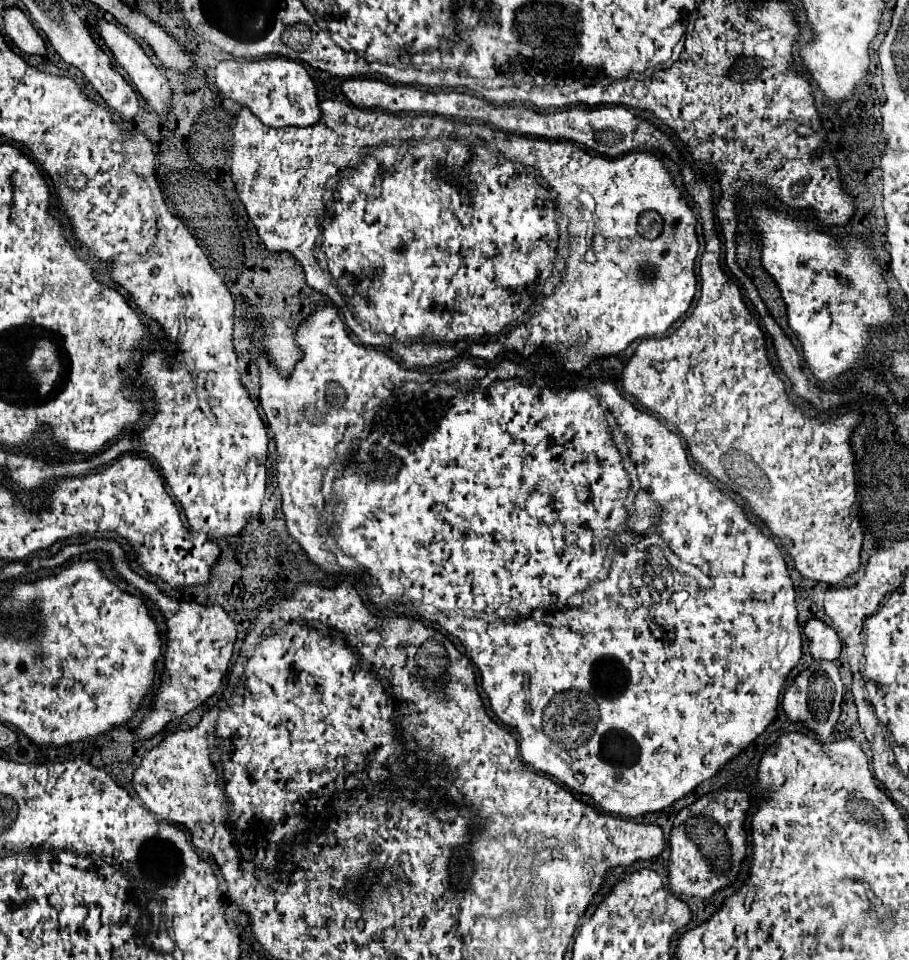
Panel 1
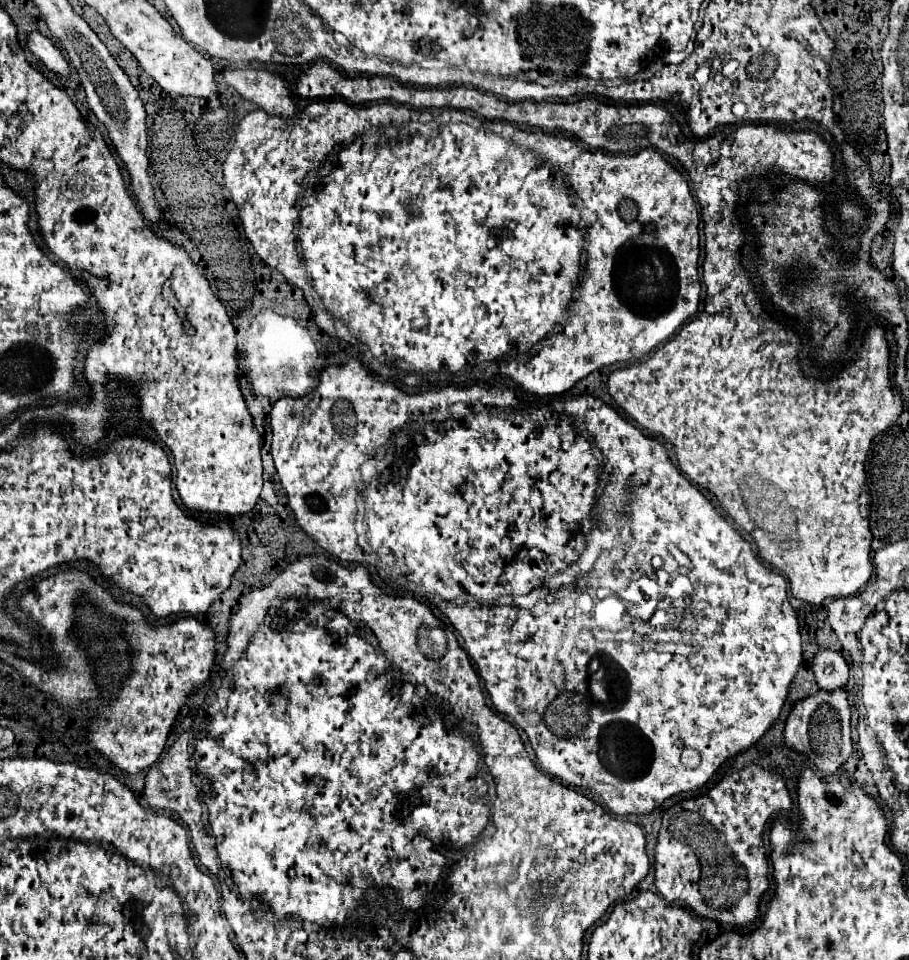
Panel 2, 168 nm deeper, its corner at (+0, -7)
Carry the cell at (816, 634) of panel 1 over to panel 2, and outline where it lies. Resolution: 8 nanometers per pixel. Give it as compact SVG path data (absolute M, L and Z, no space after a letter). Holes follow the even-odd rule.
M823 649L817 653L817 657L813 661L813 671L817 677L817 685L823 691L843 689L849 681L847 661L843 659L841 653L831 651L831 649Z

